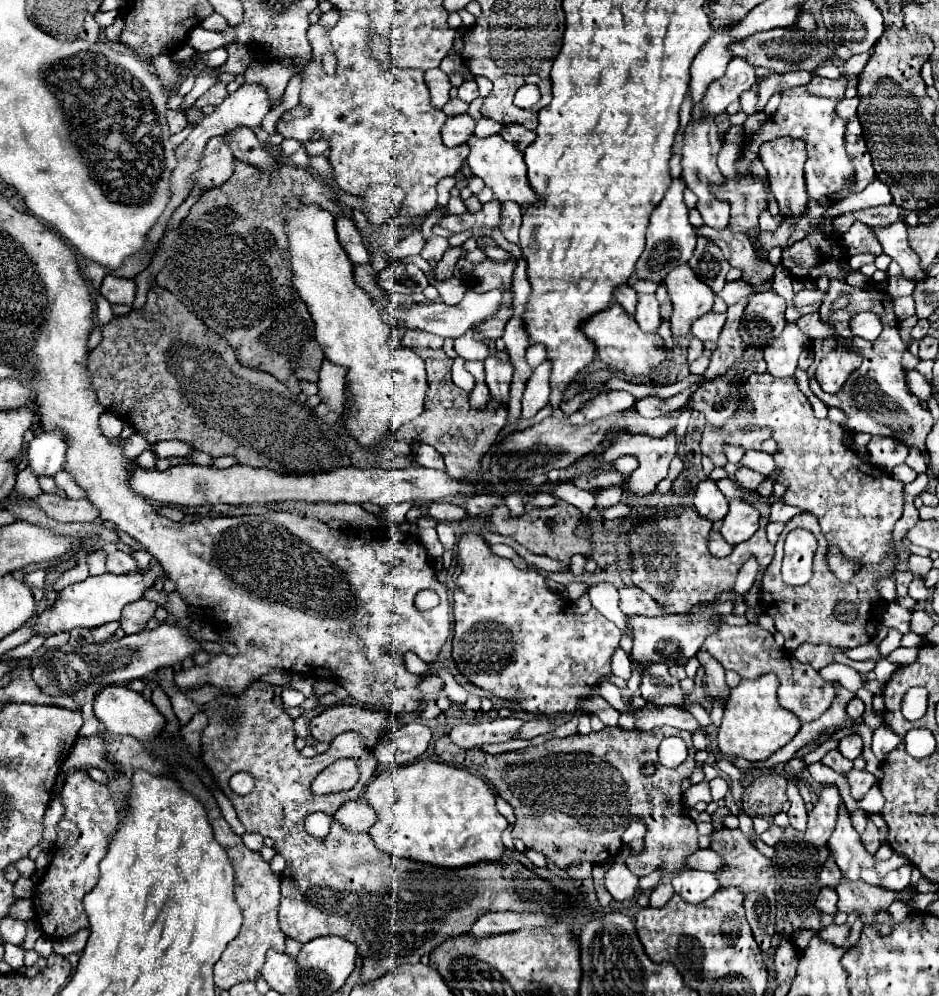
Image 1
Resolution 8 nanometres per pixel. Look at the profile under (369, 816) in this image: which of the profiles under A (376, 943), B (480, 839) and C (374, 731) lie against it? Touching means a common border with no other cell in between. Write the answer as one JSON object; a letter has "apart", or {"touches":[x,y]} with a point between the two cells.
{"A":{"touches":[346,827]},"B":{"touches":[374,810]},"C":"apart"}

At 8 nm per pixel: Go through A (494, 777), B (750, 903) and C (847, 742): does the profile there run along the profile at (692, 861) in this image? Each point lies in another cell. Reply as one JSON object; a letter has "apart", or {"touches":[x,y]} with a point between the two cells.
{"A":{"touches":[687,855]},"B":{"touches":[719,857]},"C":"apart"}

